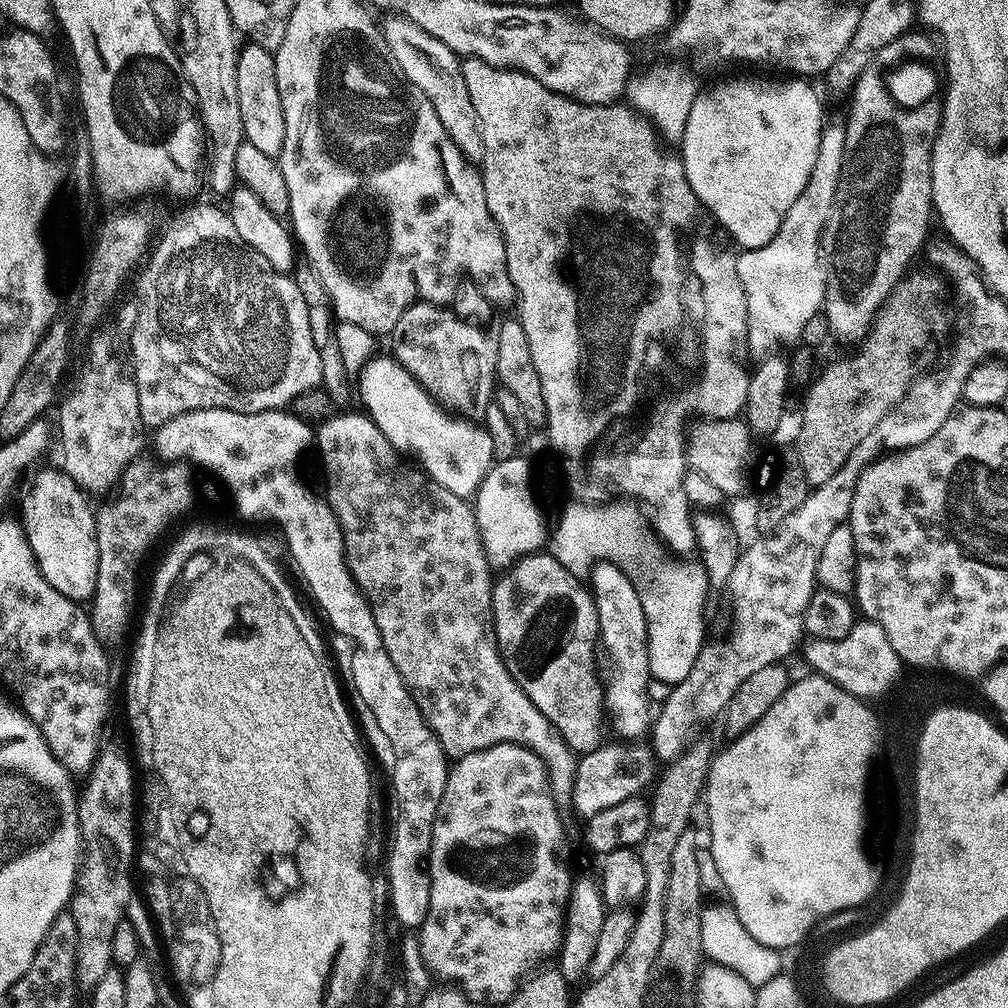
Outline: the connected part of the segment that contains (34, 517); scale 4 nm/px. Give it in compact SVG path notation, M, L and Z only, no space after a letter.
M63 467L44 468L28 484L18 523L30 544L40 572L66 598L87 601L96 589L96 517L88 512L89 497L64 475Z

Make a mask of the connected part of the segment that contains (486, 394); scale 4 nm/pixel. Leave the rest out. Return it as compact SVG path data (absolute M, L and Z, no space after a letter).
M423 302L409 306L390 333L390 352L445 409L455 410L466 418L480 418L494 400L496 337L491 331L483 332L476 324L467 324L452 310Z

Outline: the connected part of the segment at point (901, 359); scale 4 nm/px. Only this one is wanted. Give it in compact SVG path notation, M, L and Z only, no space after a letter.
M915 270L905 274L876 311L867 335L855 345L856 352L823 369L806 390L794 451L809 485L830 482L842 470L859 444L903 403L917 379L916 363L931 346L932 336L947 334L946 280L941 276Z

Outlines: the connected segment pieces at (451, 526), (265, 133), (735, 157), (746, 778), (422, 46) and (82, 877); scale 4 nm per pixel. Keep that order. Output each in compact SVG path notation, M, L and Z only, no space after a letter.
M341 411L329 420L323 420L314 432L314 452L320 455L320 468L324 471L324 492L326 502L336 515L336 521L340 524L342 538L344 539L344 561L348 564L348 570L361 595L364 596L372 614L374 622L378 626L378 634L382 638L382 646L386 654L390 654L390 662L398 670L402 682L408 687L422 718L430 726L430 730L438 738L445 756L459 758L466 754L474 754L477 750L486 750L495 744L521 744L523 748L529 748L543 762L548 770L548 783L552 786L552 794L557 798L568 798L572 794L574 774L576 773L577 757L574 755L568 743L554 730L554 726L530 698L514 682L514 678L506 670L506 666L500 657L500 651L496 645L496 631L492 621L492 586L494 583L494 572L489 567L487 554L484 553L482 534L479 532L479 524L476 521L476 509L465 497L458 494L450 494L446 486L438 486L423 471L415 467L407 468L403 464L401 453L396 447L378 430L378 426L363 411L344 412Z
M245 43L238 54L238 62L234 70L234 86L238 88L238 111L242 116L242 130L246 143L265 154L279 157L282 142L286 142L286 118L282 114L282 98L278 98L275 55L257 44Z
M776 79L780 80L724 80L721 84L706 89L705 92L697 91L692 97L690 118L686 118L684 139L678 144L678 152L684 162L690 190L694 190L694 194L704 203L706 210L714 217L717 224L728 232L735 245L745 251L760 249L762 246L768 245L770 238L774 238L774 234L778 234L790 206L794 206L794 202L798 202L802 190L806 190L806 182L810 182L810 170L814 170L814 158L818 158L818 142L826 123L824 104L820 101L819 94L808 85L811 83L807 79Z
M807 674L801 680L793 679L786 694L774 702L774 706L754 725L739 733L719 753L713 755L708 771L708 783L704 785L703 807L708 807L708 844L712 847L712 864L728 891L727 899L733 910L742 918L742 926L762 942L777 950L792 948L809 939L808 931L817 927L823 912L832 912L843 904L856 904L862 896L862 864L860 864L860 768L868 766L868 720L877 720L872 708L867 708L859 696L842 690L833 680L824 676Z
M388 18L383 21L382 31L390 46L390 54L394 54L394 62L398 62L398 70L406 74L406 78L426 98L430 98L430 106L434 106L434 114L438 114L438 122L446 126L446 134L450 134L450 142L458 146L458 150L467 158L469 164L480 166L484 163L486 146L482 146L482 130L478 122L478 114L474 114L474 106L470 103L470 94L466 94L466 82L462 82L461 61L455 52L446 46L446 42L438 42L434 34L426 34L418 26L403 18Z
M105 747L97 756L91 768L86 773L84 788L78 792L78 818L80 819L80 833L84 838L86 851L82 856L79 872L76 874L76 886L72 890L70 911L78 926L78 950L76 978L79 987L91 990L106 974L108 968L113 967L112 939L114 929L120 920L125 919L124 907L132 900L132 859L136 856L136 828L138 832L138 812L136 816L136 800L138 804L138 776L134 771L134 764L127 760L116 748Z

